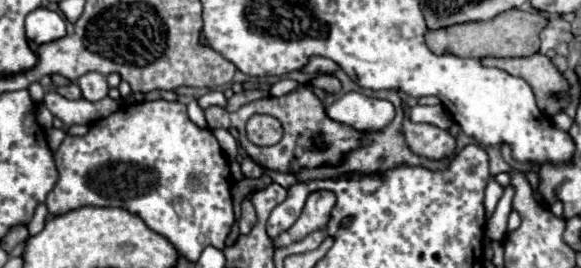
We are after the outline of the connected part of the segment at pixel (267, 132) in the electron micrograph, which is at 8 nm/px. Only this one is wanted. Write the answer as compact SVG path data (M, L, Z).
M257 114L247 122L247 136L253 144L277 144L281 140L283 128L277 118Z

